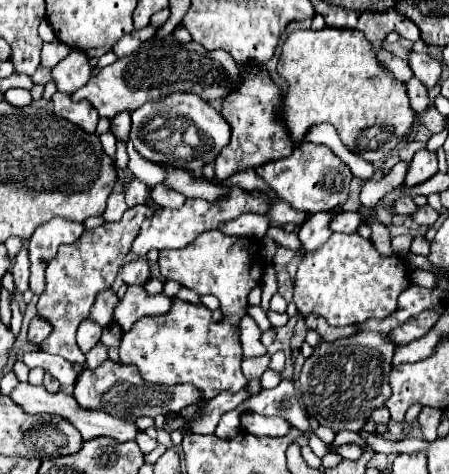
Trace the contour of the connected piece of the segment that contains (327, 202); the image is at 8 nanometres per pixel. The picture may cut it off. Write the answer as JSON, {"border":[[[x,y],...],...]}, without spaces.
{"border":[[[309,141],[295,147],[291,157],[259,167],[257,175],[277,193],[281,201],[287,201],[295,211],[305,211],[311,215],[345,205],[349,199],[349,183],[353,179],[349,167],[337,155],[333,155],[333,151]]]}

